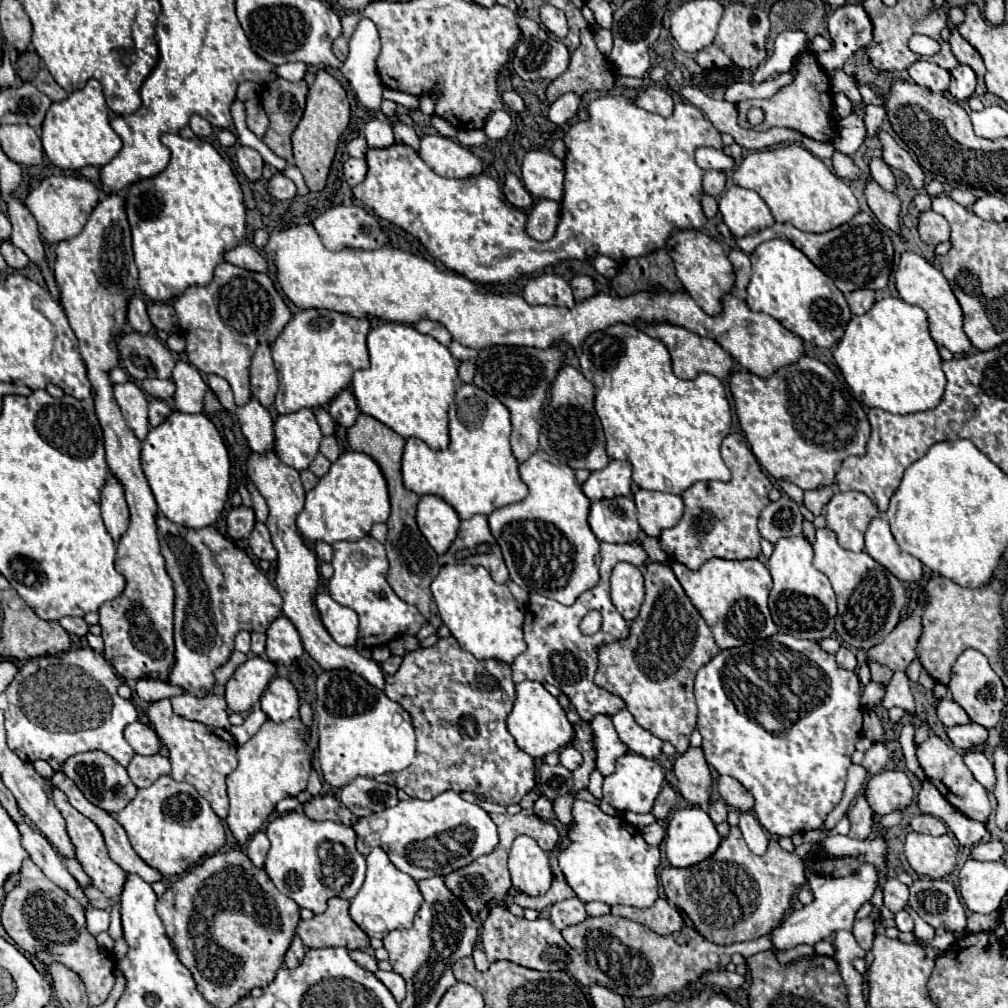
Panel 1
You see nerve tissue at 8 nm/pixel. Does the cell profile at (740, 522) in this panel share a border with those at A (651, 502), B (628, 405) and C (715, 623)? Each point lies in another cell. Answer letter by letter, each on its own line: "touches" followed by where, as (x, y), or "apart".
A: touches (678, 519)
B: touches (724, 464)
C: touches (711, 558)

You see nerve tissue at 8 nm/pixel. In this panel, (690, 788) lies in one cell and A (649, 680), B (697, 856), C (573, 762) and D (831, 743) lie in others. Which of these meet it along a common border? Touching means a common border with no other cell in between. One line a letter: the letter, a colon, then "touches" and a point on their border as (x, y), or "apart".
A: touches (684, 751)
B: touches (695, 805)
C: apart
D: touches (706, 760)

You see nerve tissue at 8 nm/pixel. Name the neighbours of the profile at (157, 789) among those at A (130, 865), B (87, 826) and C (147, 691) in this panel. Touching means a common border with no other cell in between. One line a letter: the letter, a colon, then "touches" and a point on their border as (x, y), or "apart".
A: touches (136, 852)
B: apart
C: apart

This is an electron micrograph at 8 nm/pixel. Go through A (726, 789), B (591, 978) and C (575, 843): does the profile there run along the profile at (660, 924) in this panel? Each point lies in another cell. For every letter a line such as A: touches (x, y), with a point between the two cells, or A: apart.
A: apart
B: touches (646, 926)
C: touches (636, 906)

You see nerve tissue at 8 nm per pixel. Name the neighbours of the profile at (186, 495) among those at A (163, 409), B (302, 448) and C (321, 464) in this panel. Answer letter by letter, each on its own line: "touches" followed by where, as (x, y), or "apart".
A: touches (164, 420)
B: apart
C: apart

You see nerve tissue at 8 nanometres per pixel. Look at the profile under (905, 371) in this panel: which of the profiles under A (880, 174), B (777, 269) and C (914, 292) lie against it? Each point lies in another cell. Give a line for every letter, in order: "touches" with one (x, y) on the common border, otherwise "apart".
A: apart
B: touches (843, 334)
C: touches (926, 314)

